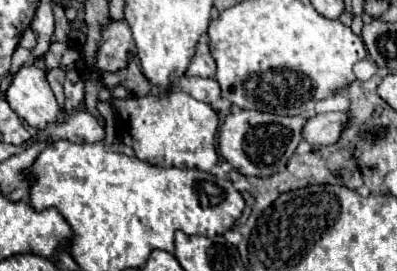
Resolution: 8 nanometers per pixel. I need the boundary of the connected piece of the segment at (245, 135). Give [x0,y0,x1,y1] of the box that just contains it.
[218,109,304,177]

